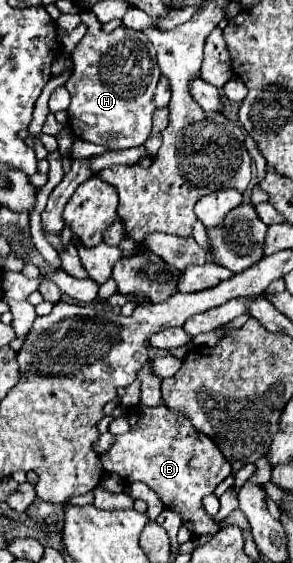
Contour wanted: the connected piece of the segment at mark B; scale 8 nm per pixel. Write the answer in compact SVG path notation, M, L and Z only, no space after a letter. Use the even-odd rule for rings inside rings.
M144 404L128 408L132 430L116 436L114 446L100 456L106 472L118 474L122 480L142 480L148 484L166 508L182 516L182 524L198 538L204 534L216 534L220 524L204 512L202 498L210 496L214 488L230 476L230 462L222 456L218 446L206 434L194 430L190 420L182 414L170 412L164 404L148 408Z

